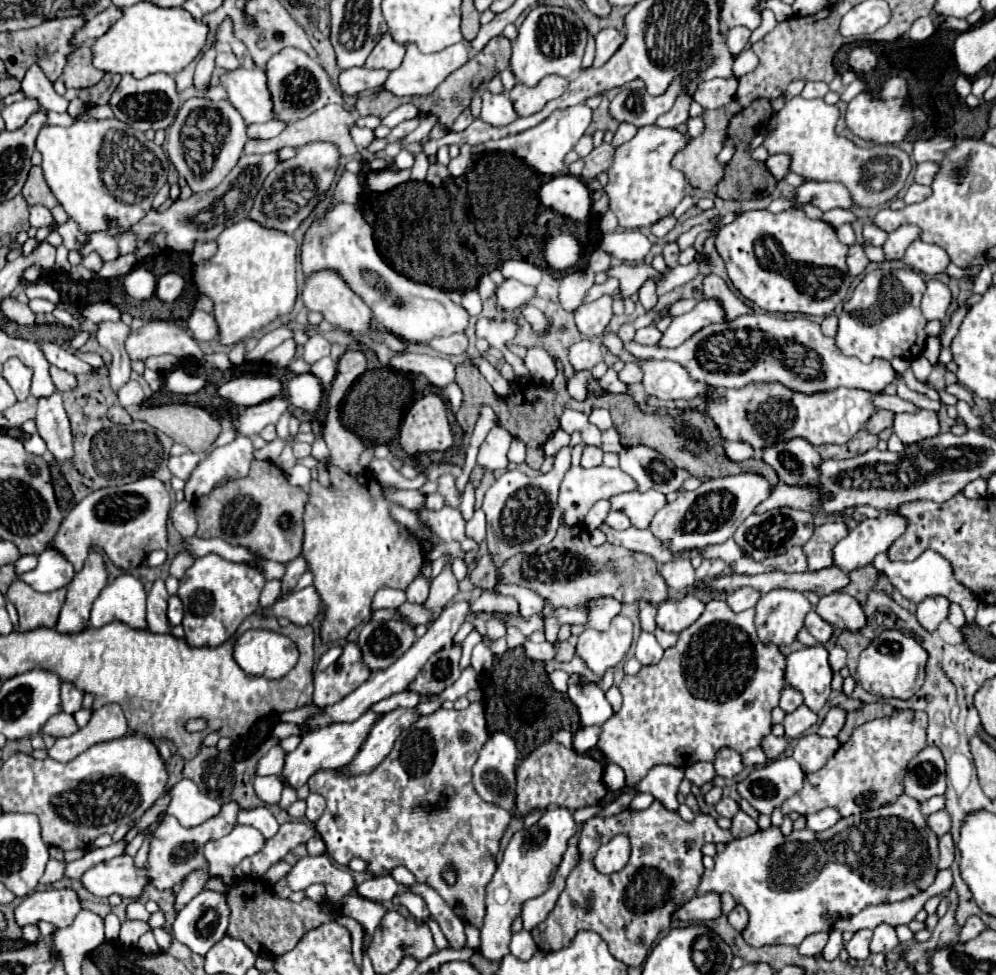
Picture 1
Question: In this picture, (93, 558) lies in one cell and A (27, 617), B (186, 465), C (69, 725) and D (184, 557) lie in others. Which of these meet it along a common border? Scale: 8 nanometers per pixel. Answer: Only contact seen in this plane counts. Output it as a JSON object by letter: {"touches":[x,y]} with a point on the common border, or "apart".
{"A":{"touches":[61,607]},"B":"apart","C":"apart","D":"apart"}

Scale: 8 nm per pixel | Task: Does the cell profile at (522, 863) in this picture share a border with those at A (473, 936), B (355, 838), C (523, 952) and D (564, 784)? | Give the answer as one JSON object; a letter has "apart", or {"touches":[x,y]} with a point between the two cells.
{"A":{"touches":[479,939]},"B":{"touches":[485,897]},"C":{"touches":[508,943]},"D":{"touches":[560,806]}}

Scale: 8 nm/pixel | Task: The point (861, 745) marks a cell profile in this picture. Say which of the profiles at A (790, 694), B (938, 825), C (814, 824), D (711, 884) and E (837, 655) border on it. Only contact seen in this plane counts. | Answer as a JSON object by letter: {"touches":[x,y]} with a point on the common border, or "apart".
{"A":"apart","B":"apart","C":{"touches":[826,807]},"D":{"touches":[873,809]},"E":"apart"}

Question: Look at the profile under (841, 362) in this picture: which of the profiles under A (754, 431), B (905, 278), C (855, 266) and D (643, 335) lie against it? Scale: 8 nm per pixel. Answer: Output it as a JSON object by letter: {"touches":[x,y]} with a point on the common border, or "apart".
{"A":{"touches":[796,392]},"B":{"touches":[855,355]},"C":"apart","D":{"touches":[645,345]}}

